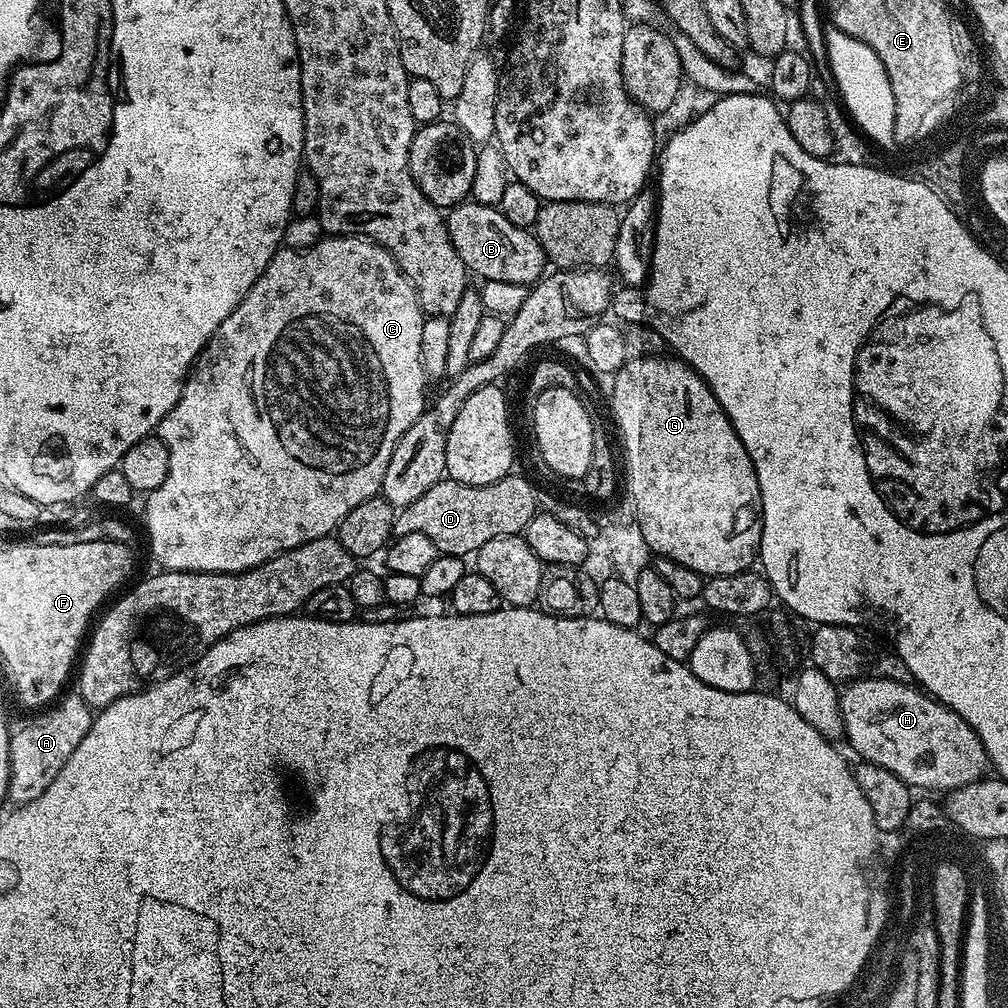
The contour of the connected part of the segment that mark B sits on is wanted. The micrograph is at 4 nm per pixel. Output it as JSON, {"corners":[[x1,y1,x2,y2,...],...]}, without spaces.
{"corners":[[475,202,458,204,447,213,446,223,458,258,462,258,469,273,477,272,481,281,532,286,545,275,546,257,535,235,527,228,514,226,514,222,506,222,499,207]]}

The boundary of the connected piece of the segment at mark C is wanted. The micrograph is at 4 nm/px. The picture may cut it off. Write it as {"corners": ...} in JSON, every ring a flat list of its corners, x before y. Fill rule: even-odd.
{"corners":[[328,234,323,238,325,240,318,241,313,248,308,248,305,252,284,246,272,255,272,260,266,266,266,270,258,278,258,282,254,282,254,286,248,291,246,298,242,298,242,302,233,310,230,318,226,318,226,322,222,322,222,326,218,326,218,330,214,330,214,334,208,339,206,346,197,356,195,364,192,365,192,370,188,373,187,380,184,381,184,389,178,402,162,418,158,435,170,454,170,470,166,470,166,482,162,482,162,486,158,486,154,491,147,493,145,500,148,501,144,504,144,524,148,527,148,544,152,547,152,552,156,555,161,569,173,572,245,572,247,568,256,568,267,560,273,560,282,552,289,552,306,542,314,542,323,536,333,535,337,526,342,522,342,518,346,518,346,514,350,514,350,510,354,510,354,506,366,502,371,496,381,495,386,466,390,462,390,454,394,454,394,446,402,438,402,434,406,434,406,430,410,430,410,426,414,426,416,419,424,412,426,407,426,399,424,400,426,375,422,362,421,343,422,328,426,317,424,311,420,309,416,292,412,289,412,283,404,277,403,272,396,264,396,259,375,240,369,240,359,234]]}

